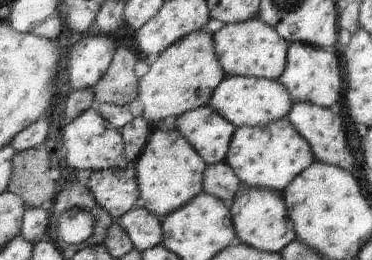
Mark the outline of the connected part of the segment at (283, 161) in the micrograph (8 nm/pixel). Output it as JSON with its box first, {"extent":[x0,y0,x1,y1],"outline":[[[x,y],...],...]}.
{"extent":[224,117,317,193],"outline":[[[287,117],[262,126],[239,126],[224,161],[235,170],[243,185],[274,189],[283,193],[317,159],[312,144],[297,131]]]}

